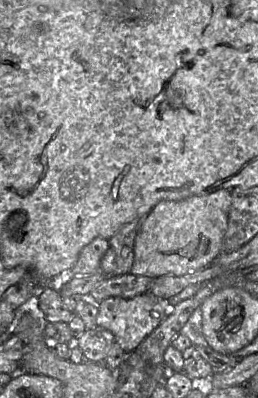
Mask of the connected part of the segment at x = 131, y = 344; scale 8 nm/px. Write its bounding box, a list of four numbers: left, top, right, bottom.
[97,292,171,353]

